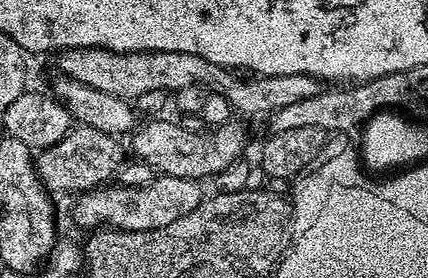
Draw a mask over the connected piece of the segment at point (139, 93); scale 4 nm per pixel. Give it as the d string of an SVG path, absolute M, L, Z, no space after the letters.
M78 47L58 52L59 75L68 75L73 81L89 85L89 89L99 89L118 99L139 101L152 89L165 89L169 92L186 89L189 85L202 87L204 91L225 97L236 112L243 115L266 117L285 105L305 101L305 97L318 95L321 80L305 73L285 73L284 75L261 75L244 77L230 67L213 65L197 53L173 53L172 51L110 51L100 47Z

